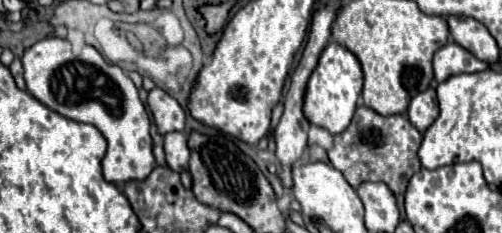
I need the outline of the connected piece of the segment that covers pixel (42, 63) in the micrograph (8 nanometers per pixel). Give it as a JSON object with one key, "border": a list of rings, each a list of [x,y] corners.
{"border":[[[47,37],[47,39],[37,41],[33,47],[25,51],[21,61],[25,69],[27,91],[35,99],[39,99],[43,105],[57,111],[59,115],[69,117],[73,121],[81,121],[81,123],[91,123],[103,133],[103,137],[107,139],[107,153],[101,161],[101,167],[103,167],[103,177],[109,183],[121,185],[121,181],[129,181],[129,177],[147,177],[149,175],[149,169],[157,165],[151,153],[151,135],[149,135],[151,123],[139,99],[137,87],[133,85],[133,81],[127,77],[125,71],[121,71],[117,65],[107,63],[95,47],[83,45],[81,49],[75,49],[67,39],[57,39],[57,37]]]}

